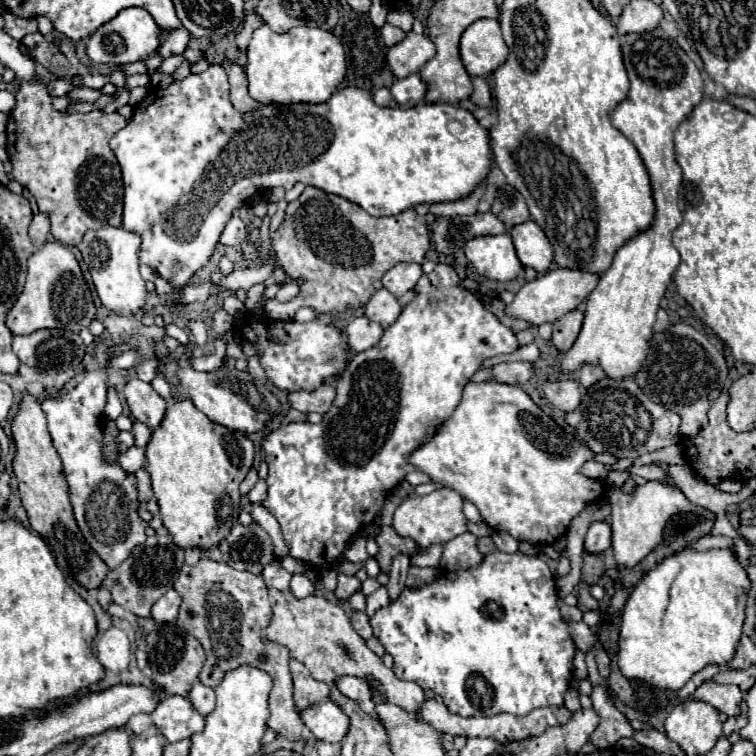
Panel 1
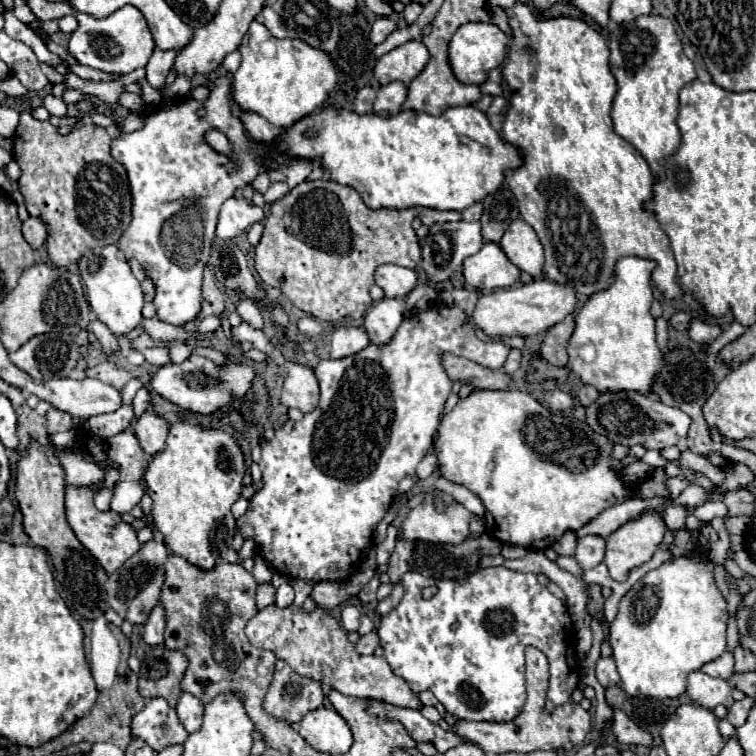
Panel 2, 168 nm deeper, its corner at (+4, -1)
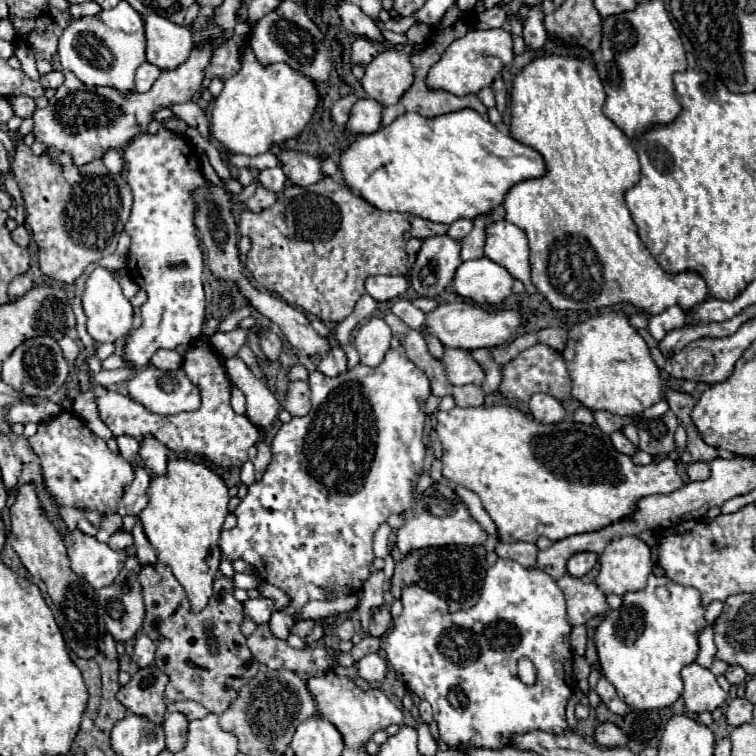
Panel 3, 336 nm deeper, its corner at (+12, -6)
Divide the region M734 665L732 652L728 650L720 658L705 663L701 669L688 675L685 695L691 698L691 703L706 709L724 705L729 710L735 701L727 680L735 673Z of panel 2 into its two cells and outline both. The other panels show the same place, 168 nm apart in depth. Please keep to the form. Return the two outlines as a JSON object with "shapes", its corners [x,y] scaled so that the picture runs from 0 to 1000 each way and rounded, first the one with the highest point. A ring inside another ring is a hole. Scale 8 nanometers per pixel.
{"shapes":[[[[959,861],[956,866],[952,866],[952,870],[944,872],[944,874],[938,874],[925,885],[929,890],[939,893],[939,896],[948,896],[952,898],[963,899],[971,889],[971,872],[968,862]]],[[[921,886],[910,893],[906,919],[914,923],[914,930],[944,938],[948,933],[958,933],[962,939],[972,930],[968,923],[968,910],[962,899],[939,896],[929,888]]]]}

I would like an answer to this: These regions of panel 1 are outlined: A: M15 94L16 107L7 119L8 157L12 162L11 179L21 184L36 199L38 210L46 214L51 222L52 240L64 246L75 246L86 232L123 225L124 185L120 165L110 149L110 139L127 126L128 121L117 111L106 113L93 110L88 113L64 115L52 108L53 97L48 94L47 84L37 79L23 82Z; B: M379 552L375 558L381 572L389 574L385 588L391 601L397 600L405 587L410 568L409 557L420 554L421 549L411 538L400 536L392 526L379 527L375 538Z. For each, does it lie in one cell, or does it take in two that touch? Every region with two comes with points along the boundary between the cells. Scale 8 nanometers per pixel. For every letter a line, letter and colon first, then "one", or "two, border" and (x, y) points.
A: one
B: two, border (408, 557), (404, 553), (399, 553), (393, 559), (389, 573)

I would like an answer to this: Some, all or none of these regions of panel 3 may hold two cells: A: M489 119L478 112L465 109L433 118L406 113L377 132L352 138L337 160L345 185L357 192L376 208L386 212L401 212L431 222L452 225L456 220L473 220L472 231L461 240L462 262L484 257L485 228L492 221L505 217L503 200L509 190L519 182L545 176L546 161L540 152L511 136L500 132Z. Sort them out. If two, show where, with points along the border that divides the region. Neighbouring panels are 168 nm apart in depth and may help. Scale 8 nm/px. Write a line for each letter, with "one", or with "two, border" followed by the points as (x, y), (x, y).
A: two, border (501, 206), (497, 206), (487, 214), (480, 214), (473, 220)

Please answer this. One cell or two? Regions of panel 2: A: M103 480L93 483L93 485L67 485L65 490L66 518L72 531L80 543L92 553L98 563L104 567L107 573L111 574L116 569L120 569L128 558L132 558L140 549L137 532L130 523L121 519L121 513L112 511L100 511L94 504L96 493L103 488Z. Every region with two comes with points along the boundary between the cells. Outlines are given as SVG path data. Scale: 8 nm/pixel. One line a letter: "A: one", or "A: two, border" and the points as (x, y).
A: one

